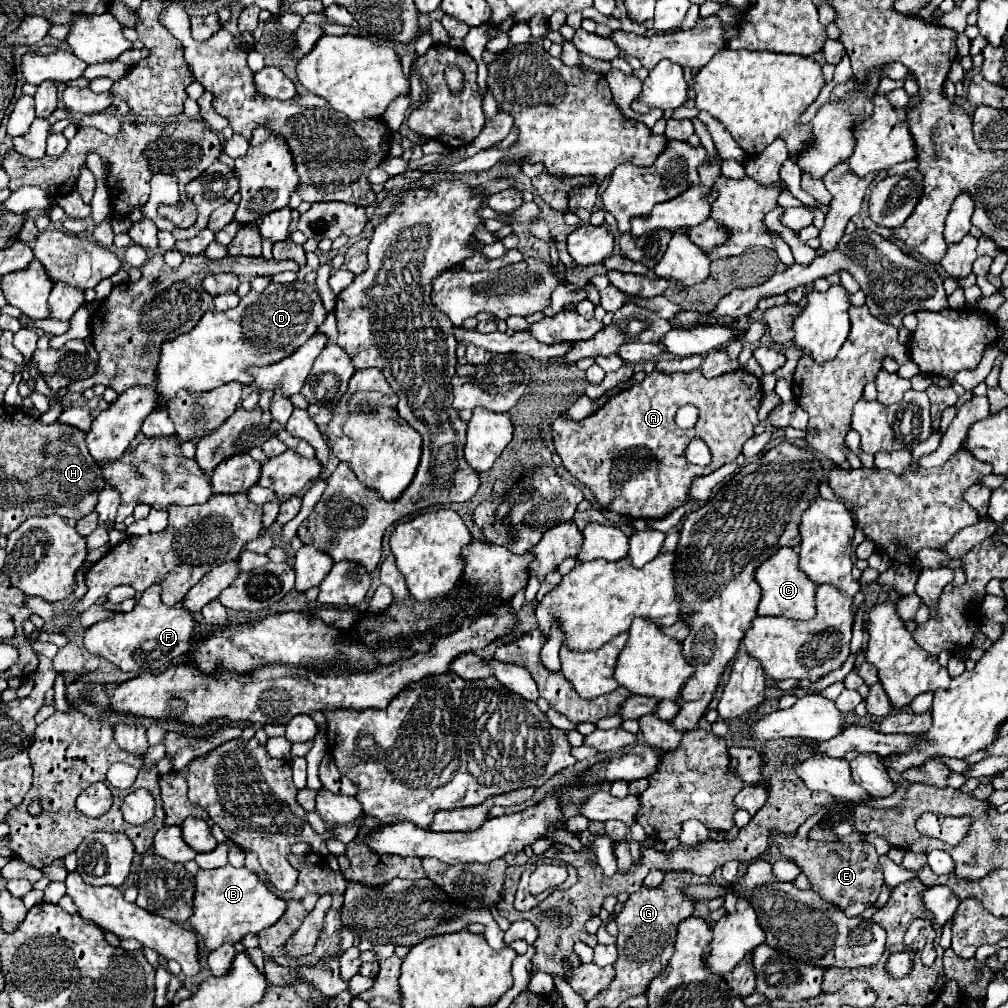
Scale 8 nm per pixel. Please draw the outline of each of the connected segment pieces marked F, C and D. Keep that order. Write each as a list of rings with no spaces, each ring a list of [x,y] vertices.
[[[152,585],[142,593],[140,603],[130,613],[120,613],[112,619],[100,621],[94,627],[84,631],[84,645],[88,651],[98,653],[112,663],[116,663],[122,671],[130,673],[154,673],[164,671],[170,665],[176,665],[182,655],[186,655],[192,643],[198,639],[196,619],[182,605],[166,607],[160,599],[162,587]]]
[[[782,547],[776,555],[764,561],[756,571],[756,581],[762,587],[758,615],[782,615],[788,619],[808,621],[816,615],[816,583],[812,583],[798,567],[798,551]]]
[[[306,281],[272,283],[262,293],[250,291],[240,299],[238,307],[208,311],[190,333],[162,343],[156,391],[162,403],[166,403],[174,399],[180,389],[204,393],[230,381],[250,385],[254,377],[248,375],[248,367],[268,365],[292,355],[296,347],[302,347],[306,339],[316,333],[324,319],[326,309],[318,289]]]

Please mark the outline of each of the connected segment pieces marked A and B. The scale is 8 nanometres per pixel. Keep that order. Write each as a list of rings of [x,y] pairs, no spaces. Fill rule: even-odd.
[[[656,369],[650,375],[646,375],[642,383],[612,395],[596,413],[592,413],[582,421],[568,421],[558,417],[552,425],[552,437],[556,453],[562,459],[562,465],[596,495],[598,503],[604,509],[628,513],[634,519],[640,517],[662,519],[670,511],[688,501],[688,489],[696,477],[710,475],[722,465],[736,461],[736,457],[742,453],[742,445],[754,435],[752,429],[760,423],[758,421],[760,401],[762,401],[762,383],[758,377],[754,377],[744,369],[720,375],[716,379],[706,379],[700,369],[688,373],[662,373]],[[686,403],[700,409],[696,427],[688,431],[680,429],[674,423],[676,411]],[[694,437],[702,439],[712,453],[712,463],[708,467],[700,469],[698,465],[688,463],[684,457],[684,451]]]
[[[224,865],[212,871],[198,871],[196,875],[196,895],[194,895],[194,915],[190,917],[192,929],[204,939],[204,945],[214,951],[224,943],[238,943],[248,933],[258,933],[272,927],[286,911],[286,901],[274,895],[254,871],[232,865]]]

